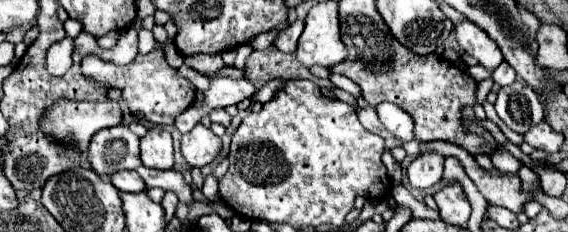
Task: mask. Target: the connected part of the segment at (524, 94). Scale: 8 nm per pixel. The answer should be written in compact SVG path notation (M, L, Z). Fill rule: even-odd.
M523 82L501 88L497 92L495 110L499 118L515 132L525 134L531 126L543 122L543 104L537 94Z

